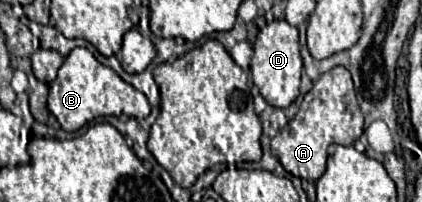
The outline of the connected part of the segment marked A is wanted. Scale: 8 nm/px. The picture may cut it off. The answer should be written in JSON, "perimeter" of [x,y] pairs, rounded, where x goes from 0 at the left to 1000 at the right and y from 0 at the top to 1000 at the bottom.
{"perimeter":[[[794,327],[789,347],[756,376],[742,436],[723,465],[718,515],[699,584],[642,693],[642,752],[661,782],[671,832],[727,891],[756,891],[770,851],[775,733],[780,713],[836,713],[860,663],[860,564],[841,495],[841,446],[832,406],[832,366],[813,327]]]}

